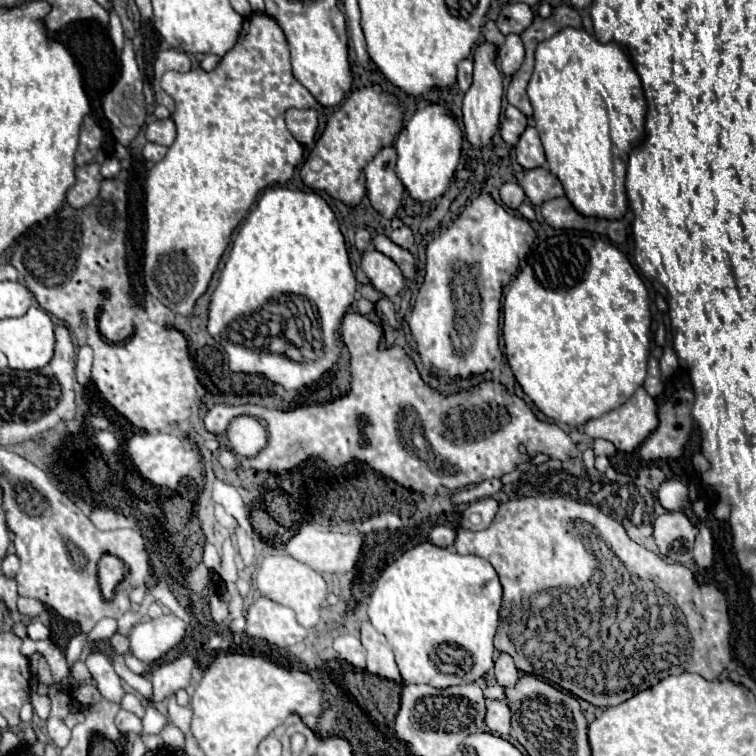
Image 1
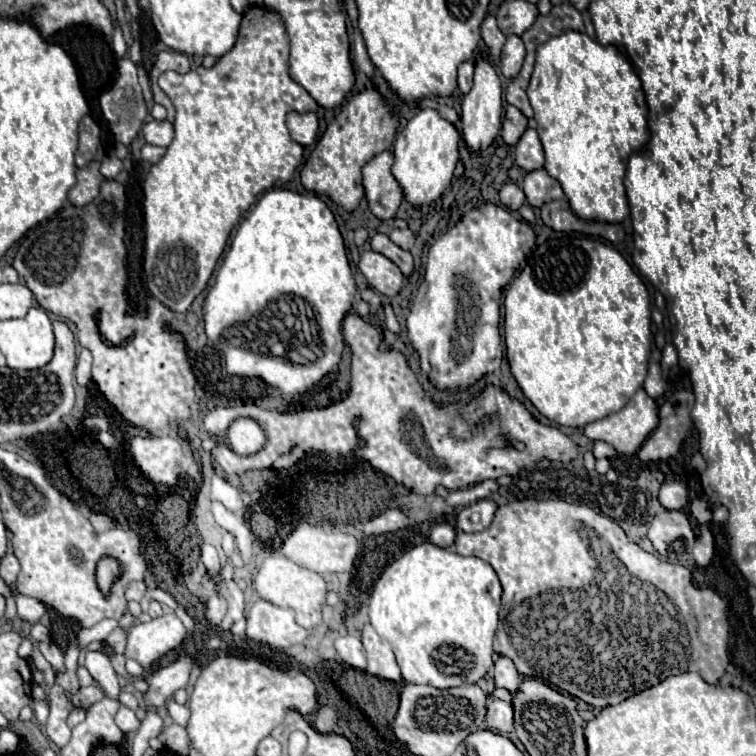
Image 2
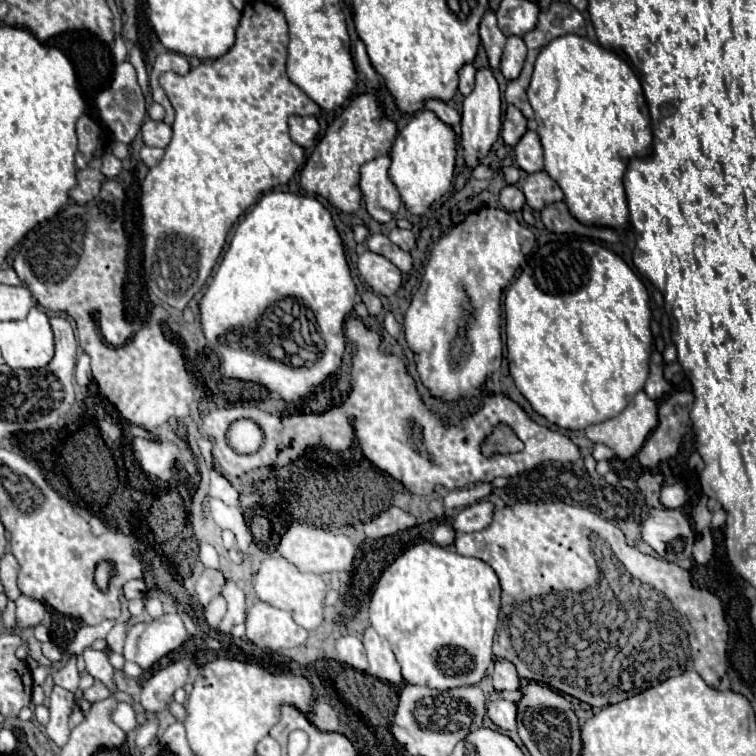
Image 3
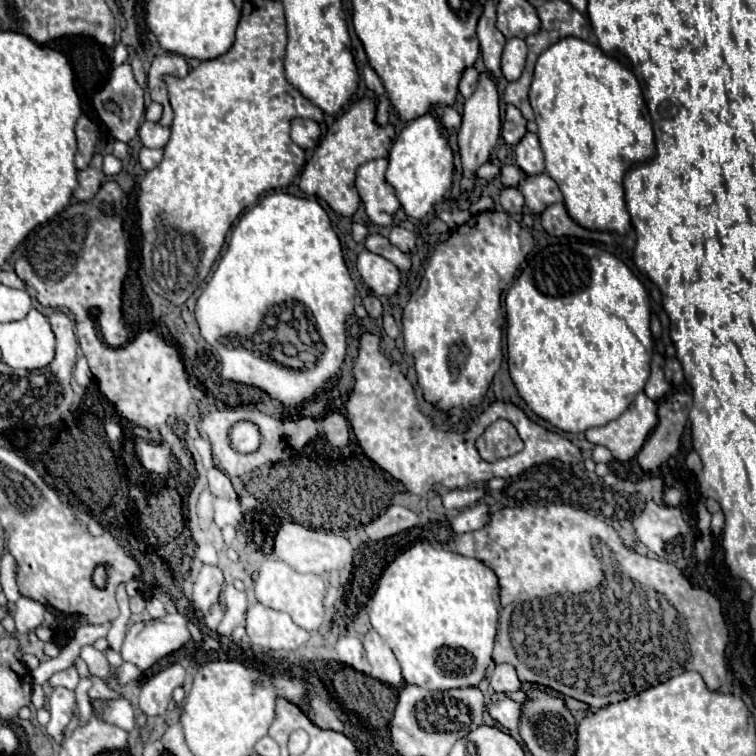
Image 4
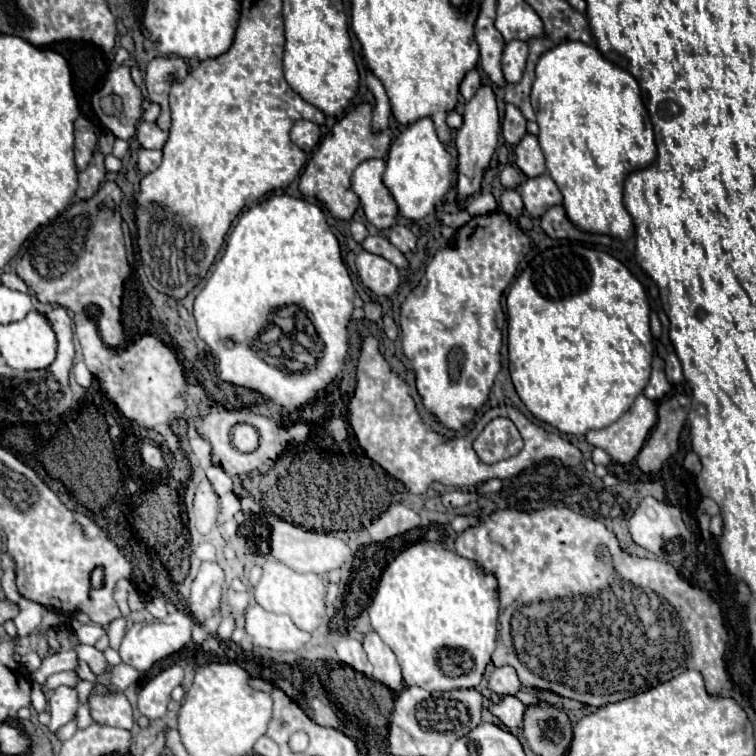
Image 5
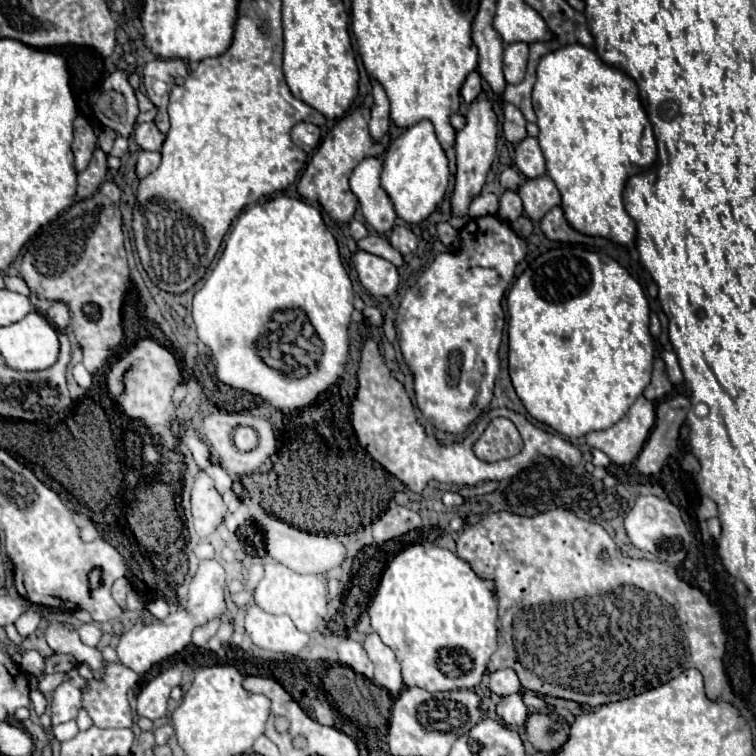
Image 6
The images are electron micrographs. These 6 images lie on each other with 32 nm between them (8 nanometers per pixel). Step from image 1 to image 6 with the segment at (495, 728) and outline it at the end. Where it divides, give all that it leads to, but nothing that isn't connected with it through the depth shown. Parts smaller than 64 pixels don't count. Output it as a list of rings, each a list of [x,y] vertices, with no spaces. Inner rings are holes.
[[[522,692],[504,696],[500,700],[500,704],[496,706],[496,712],[504,718],[504,724],[510,726],[510,728],[524,726],[526,718],[528,718],[528,706],[522,700]]]

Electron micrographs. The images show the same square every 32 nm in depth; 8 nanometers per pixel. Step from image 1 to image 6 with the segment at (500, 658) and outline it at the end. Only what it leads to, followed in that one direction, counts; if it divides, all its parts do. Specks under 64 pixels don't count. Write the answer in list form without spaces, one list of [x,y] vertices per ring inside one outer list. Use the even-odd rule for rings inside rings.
[[[506,668],[506,670],[498,670],[490,674],[490,690],[498,696],[508,696],[512,692],[520,692],[522,686],[516,672]]]

